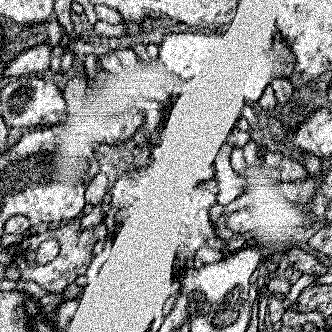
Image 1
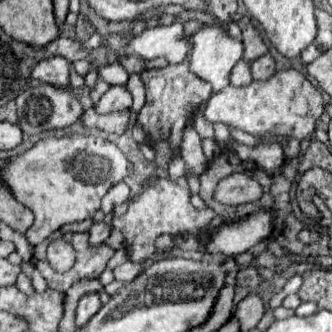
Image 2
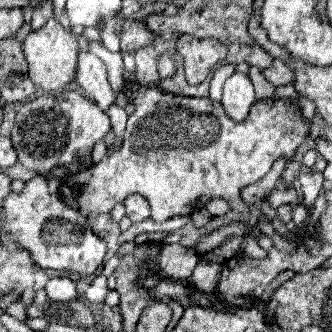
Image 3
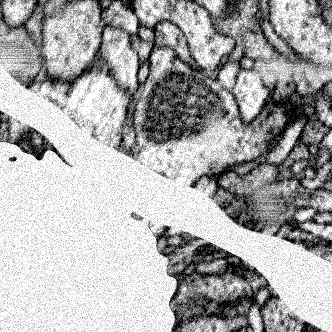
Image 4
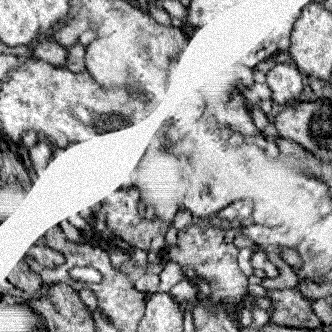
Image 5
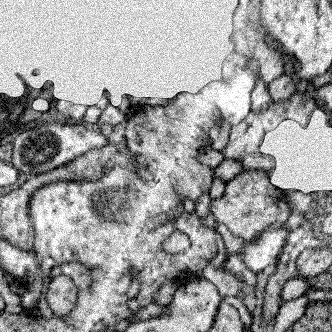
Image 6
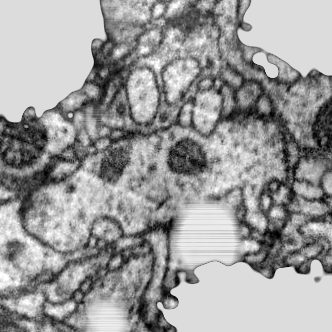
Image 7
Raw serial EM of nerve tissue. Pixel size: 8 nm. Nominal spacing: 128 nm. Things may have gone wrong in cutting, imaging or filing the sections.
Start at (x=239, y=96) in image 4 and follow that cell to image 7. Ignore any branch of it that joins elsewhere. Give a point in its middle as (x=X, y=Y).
(x=207, y=111)

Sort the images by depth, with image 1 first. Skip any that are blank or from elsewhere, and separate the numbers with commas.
1, 2, 6, 5, 7, 3, 4

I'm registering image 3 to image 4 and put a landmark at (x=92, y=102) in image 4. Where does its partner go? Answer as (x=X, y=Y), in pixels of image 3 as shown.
(x=83, y=117)

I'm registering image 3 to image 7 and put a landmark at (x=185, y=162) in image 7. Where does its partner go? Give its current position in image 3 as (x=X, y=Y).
(x=214, y=142)

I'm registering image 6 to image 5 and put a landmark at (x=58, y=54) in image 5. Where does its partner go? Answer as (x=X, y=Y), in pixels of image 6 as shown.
(x=276, y=89)

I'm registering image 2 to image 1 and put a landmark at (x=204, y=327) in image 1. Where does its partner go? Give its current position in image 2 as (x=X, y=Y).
(x=173, y=298)

